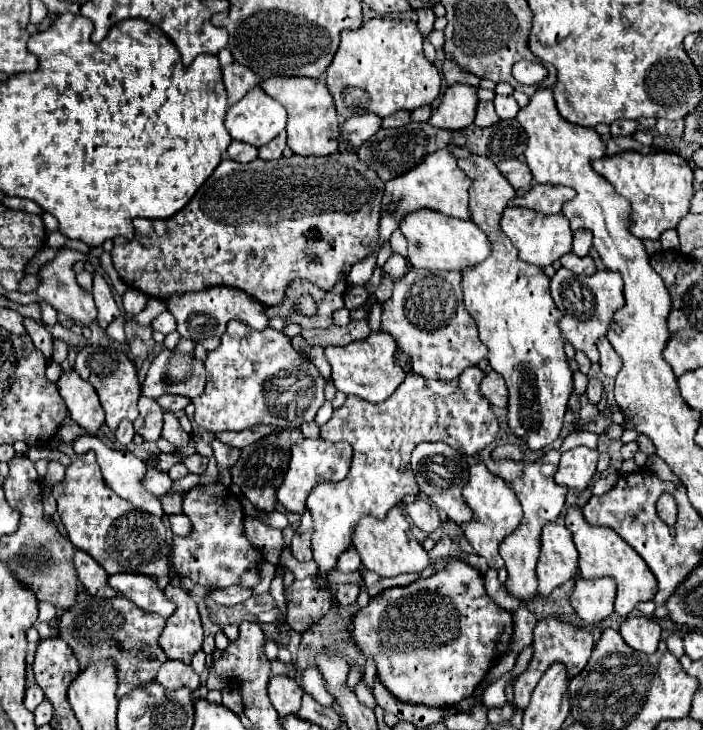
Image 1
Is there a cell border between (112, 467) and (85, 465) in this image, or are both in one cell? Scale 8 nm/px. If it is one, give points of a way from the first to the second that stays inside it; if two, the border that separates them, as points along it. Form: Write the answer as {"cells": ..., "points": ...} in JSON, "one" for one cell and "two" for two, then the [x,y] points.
{"cells":"two","points":[[78,456],[94,451],[105,483],[114,492],[117,492],[119,497],[130,501],[143,513],[153,514],[162,518]]}

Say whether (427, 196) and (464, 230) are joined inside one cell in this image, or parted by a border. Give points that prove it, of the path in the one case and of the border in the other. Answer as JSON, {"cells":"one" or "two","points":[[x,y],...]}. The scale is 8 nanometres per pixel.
{"cells":"two","points":[[400,230],[404,218],[408,217],[409,213],[414,213],[419,209],[430,209],[431,211],[444,213],[449,217],[471,220]]}

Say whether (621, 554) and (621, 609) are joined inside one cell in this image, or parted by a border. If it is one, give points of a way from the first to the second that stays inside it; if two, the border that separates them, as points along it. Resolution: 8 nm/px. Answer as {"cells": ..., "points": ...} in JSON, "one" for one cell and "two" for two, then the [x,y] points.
{"cells":"one","points":[[627,594]]}

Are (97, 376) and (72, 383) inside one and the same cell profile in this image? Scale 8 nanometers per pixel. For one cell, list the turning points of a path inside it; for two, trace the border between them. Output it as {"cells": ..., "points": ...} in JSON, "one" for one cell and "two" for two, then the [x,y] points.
{"cells":"two","points":[[72,370],[75,370],[77,375],[80,375],[95,388],[101,402],[101,407],[106,415],[105,424]]}

